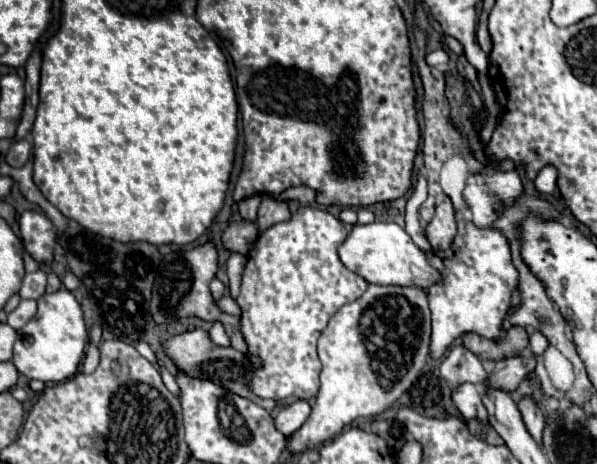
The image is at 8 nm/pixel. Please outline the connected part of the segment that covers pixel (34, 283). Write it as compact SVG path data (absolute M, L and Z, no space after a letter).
M40 269L36 273L26 273L20 289L22 299L40 299L46 291L46 273Z

